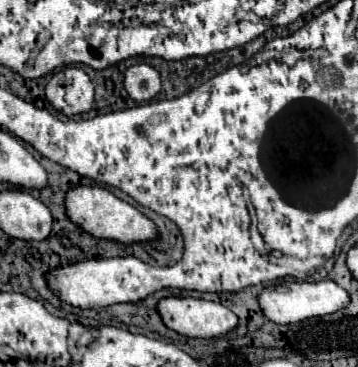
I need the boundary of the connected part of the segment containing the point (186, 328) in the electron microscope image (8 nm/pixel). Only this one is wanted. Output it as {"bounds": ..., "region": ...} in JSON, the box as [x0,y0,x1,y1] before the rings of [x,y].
{"bounds":[159,297,239,339],"region":[[[193,297],[161,299],[159,313],[169,329],[193,339],[221,337],[239,325],[239,317],[229,307]]]}

